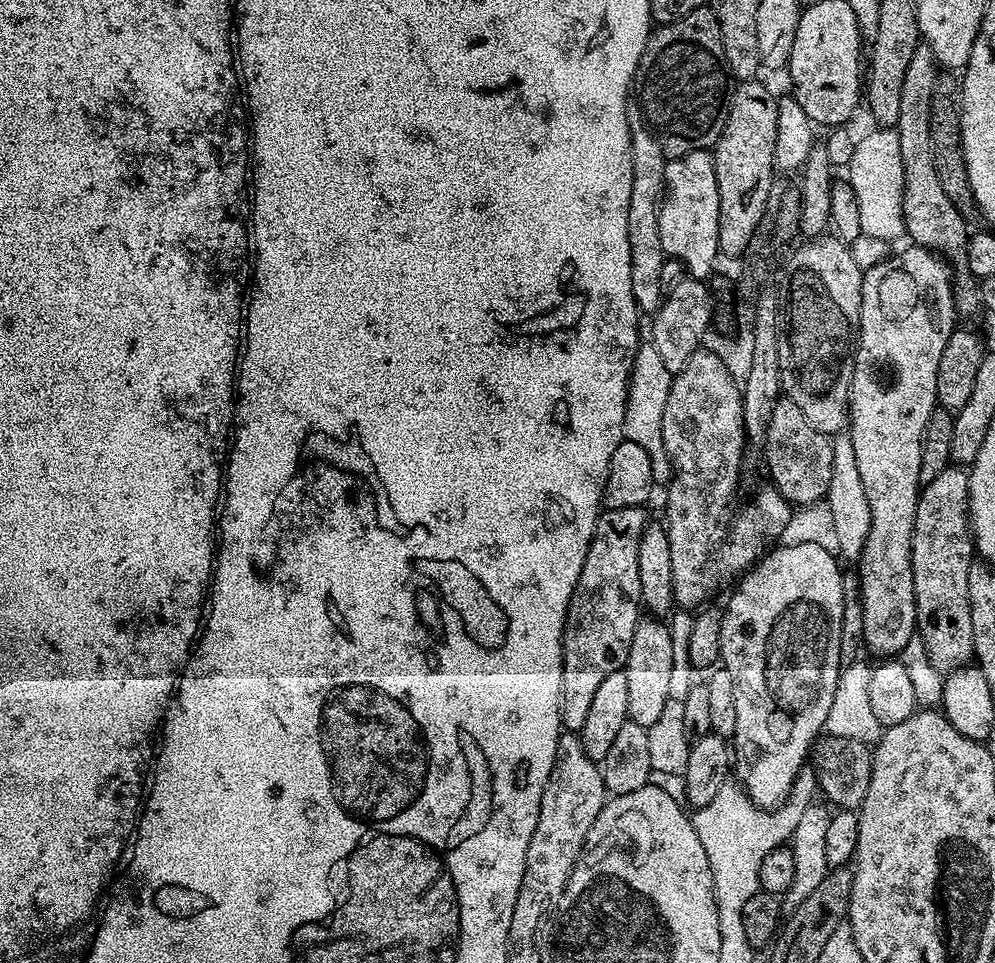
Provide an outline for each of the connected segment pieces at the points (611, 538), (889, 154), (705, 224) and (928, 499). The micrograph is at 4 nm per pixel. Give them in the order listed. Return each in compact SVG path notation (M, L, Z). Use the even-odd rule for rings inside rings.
M609 508L601 511L596 520L596 529L592 535L590 548L586 550L586 560L582 562L582 572L576 583L576 589L572 595L572 603L568 605L568 616L564 619L564 637L562 638L562 694L560 695L560 723L567 731L579 733L582 722L586 722L586 714L590 706L594 703L594 694L598 691L598 686L610 678L610 674L621 671L628 661L628 655L631 650L631 642L634 641L634 632L636 625L642 619L642 597L640 594L640 579L638 578L638 542L640 541L642 530L646 523L644 517L645 509L639 508Z
M876 130L869 136L860 136L856 141L854 158L850 158L846 169L846 181L853 187L854 196L858 200L861 230L865 237L873 236L876 240L892 240L895 236L903 237L904 216L902 214L901 198L904 197L904 171L902 170L902 150L898 146L898 137L892 130Z
M696 146L681 156L672 156L664 165L664 195L658 210L658 234L662 234L662 246L665 257L681 260L689 277L693 280L707 281L713 275L712 267L716 264L716 256L721 255L718 242L718 218L720 203L718 202L718 182L714 178L714 162L711 151Z
M949 466L938 474L934 482L925 485L920 493L920 500L916 503L916 529L912 532L912 577L914 578L916 594L916 626L919 640L924 646L924 656L928 664L936 672L951 674L969 667L973 663L974 638L972 637L973 623L970 619L970 566L974 563L974 544L971 539L970 521L968 518L968 472L956 466Z

